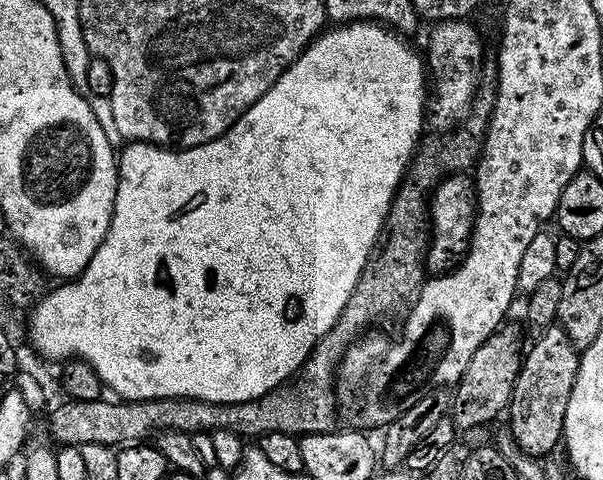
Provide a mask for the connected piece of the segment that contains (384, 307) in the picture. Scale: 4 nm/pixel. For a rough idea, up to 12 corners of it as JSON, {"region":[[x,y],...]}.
{"region":[[468,120],[420,140],[335,325],[301,375],[213,403],[64,400],[56,446],[336,428],[337,366],[423,288],[429,202],[478,162]]}

